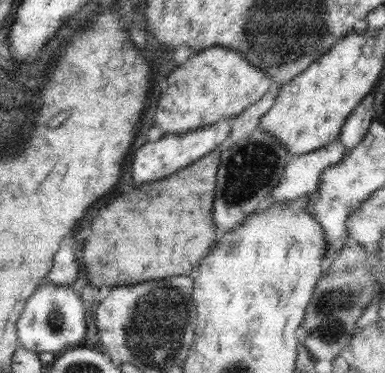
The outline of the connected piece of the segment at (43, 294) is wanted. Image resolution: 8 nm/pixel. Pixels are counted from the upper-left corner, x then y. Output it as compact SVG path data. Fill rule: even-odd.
M43 282L26 300L17 321L20 346L31 352L53 352L58 355L67 348L84 345L87 332L84 308L81 297L71 286Z

